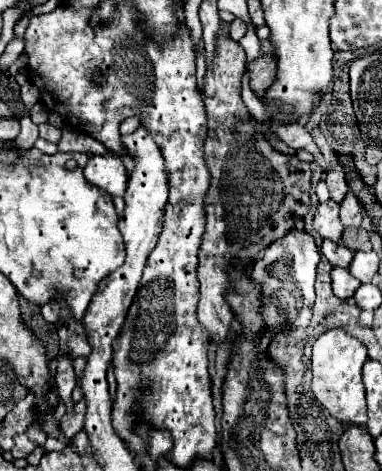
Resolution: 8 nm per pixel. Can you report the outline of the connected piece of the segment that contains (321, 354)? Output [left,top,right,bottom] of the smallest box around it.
[310,328,366,424]

